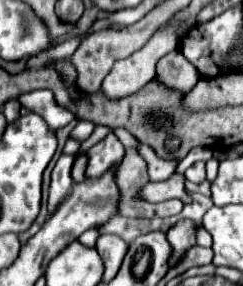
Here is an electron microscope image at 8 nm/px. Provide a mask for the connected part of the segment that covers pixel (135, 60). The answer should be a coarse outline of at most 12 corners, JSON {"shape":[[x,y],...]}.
{"shape":[[175,27],[141,51],[103,79],[109,99],[133,95],[155,77],[157,61],[177,49]]}

